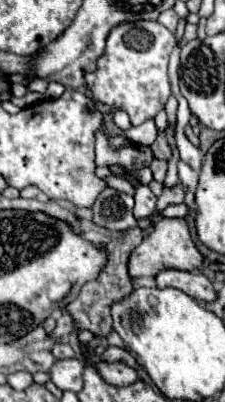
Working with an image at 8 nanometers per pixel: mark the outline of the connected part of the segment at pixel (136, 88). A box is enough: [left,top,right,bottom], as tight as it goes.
[86,22,174,126]

